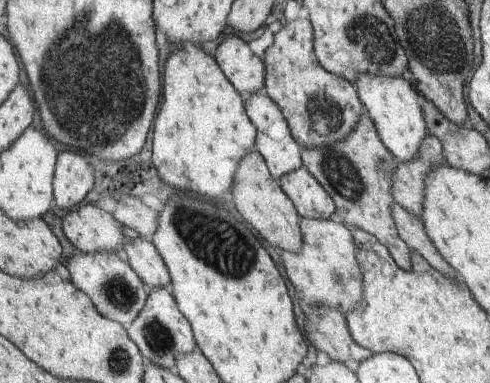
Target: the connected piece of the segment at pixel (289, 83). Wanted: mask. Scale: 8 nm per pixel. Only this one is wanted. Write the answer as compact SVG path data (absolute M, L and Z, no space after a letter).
M310 18L286 22L275 34L274 44L266 50L264 62L267 70L264 90L282 109L302 148L327 148L336 141L344 141L356 130L364 112L357 87L321 65L315 53L315 30Z

